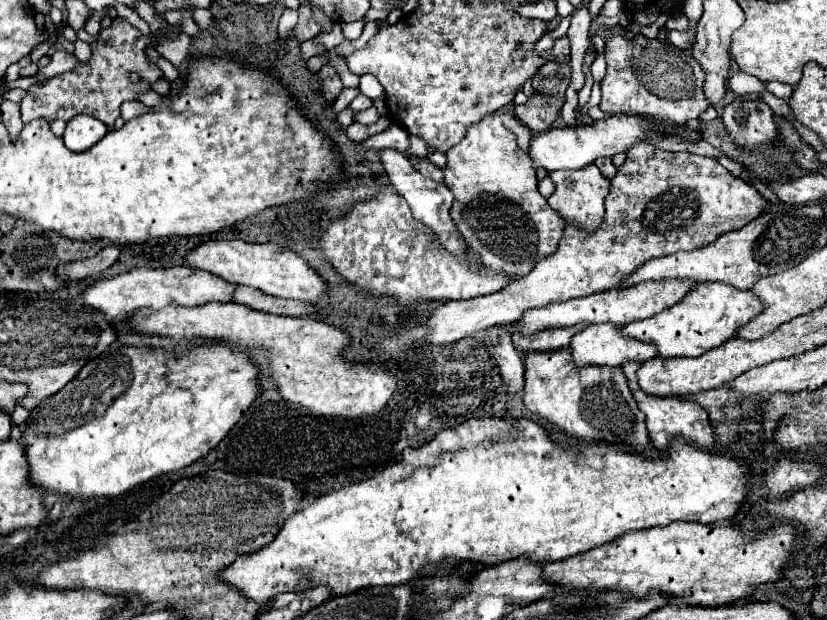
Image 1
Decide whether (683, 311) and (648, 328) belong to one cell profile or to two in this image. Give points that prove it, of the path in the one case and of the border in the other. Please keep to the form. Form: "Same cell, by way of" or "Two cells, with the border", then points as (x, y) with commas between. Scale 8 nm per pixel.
Same cell, by way of (687, 316), (682, 324), (672, 327), (655, 333)

